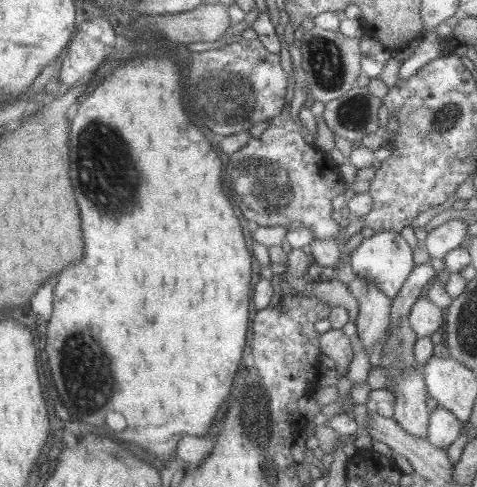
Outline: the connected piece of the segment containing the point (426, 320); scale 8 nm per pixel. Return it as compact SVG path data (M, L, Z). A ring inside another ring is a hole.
M419 296L408 313L408 322L417 337L427 337L441 325L441 308L431 300Z

